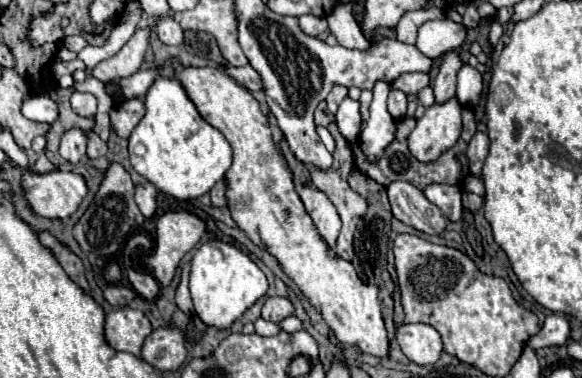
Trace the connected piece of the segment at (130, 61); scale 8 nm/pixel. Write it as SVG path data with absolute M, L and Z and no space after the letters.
M138 29L114 57L98 63L92 69L92 75L106 83L108 79L120 79L124 75L132 75L132 71L138 71L148 49L148 37L150 33L146 29Z

